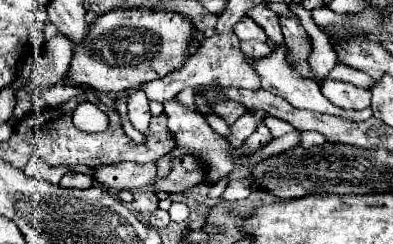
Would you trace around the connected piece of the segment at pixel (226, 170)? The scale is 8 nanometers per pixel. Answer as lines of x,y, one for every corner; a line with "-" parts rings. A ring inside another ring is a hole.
169,100
169,102
165,102
163,106
165,106
165,116
167,116
167,126
169,126
169,130
171,130
173,138
175,138
175,142
177,142
177,146
179,146
179,148
187,148
189,154
197,160
197,164
205,168
205,176
207,176
205,184
207,184
207,186
211,186
211,184
215,184
217,180
225,178
225,176
231,174
235,168
241,168
241,166
243,166
243,168
251,168
251,166
259,164
261,160
271,158
271,156
275,156
275,154
281,154
281,152
285,152
285,150
291,150
293,146
299,144
299,134
293,132
293,134
285,134
285,136
281,136
281,138
273,138
265,148
261,148
261,150
257,150
257,152
253,152
253,154
241,154
241,156
237,156
237,148
231,146
227,140
223,140
223,138
207,124
207,120
203,118
201,112
191,112
191,110
183,108
181,104
177,104
175,100

